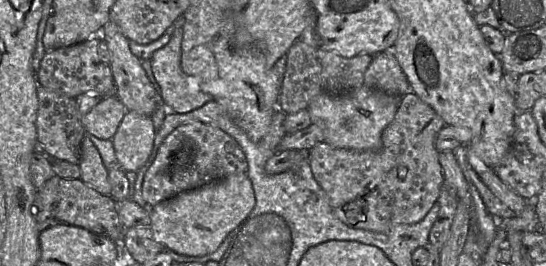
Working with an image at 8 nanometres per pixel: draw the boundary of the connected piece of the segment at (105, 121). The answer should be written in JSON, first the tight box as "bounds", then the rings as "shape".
{"bounds":[82,96,128,139],"shape":[[[105,96],[86,115],[82,124],[86,135],[113,139],[128,110],[117,96]]]}

